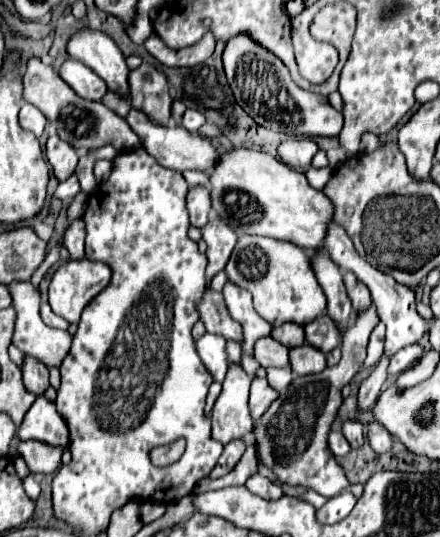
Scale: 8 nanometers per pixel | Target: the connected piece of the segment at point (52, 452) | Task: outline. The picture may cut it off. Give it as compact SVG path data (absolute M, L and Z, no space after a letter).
M26 440L18 446L18 454L24 456L28 468L36 474L50 474L60 466L62 460L62 446L50 446L40 440Z

